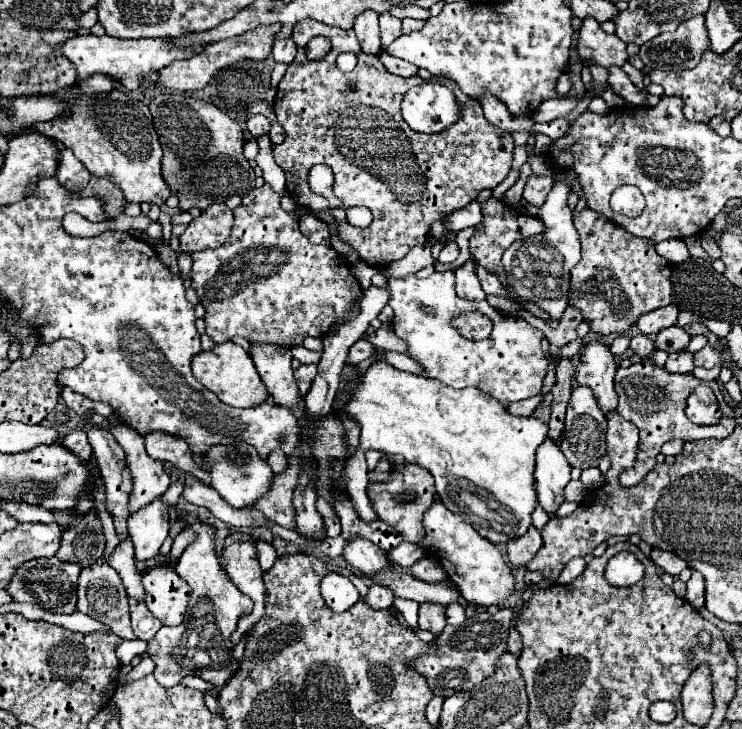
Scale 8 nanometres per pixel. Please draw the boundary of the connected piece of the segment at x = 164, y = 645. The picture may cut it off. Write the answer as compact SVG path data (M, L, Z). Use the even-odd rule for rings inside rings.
M186 518L196 532L196 542L190 544L174 566L176 574L186 580L190 588L190 602L186 616L180 626L162 626L152 640L148 640L148 656L154 660L154 676L162 686L176 686L186 676L198 676L216 688L222 688L240 668L240 662L232 656L230 636L236 630L240 616L252 612L252 600L244 596L232 580L226 576L222 566L218 564L214 552L216 532L212 526L198 522L196 518Z

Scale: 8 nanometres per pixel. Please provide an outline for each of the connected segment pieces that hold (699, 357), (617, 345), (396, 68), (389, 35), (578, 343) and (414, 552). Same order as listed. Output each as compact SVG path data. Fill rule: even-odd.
M708 344L694 354L694 364L700 366L700 368L712 368L714 364L720 364L722 362L722 356L720 352L716 352L714 348L710 348Z
M616 336L612 346L610 346L610 352L614 356L624 356L628 352L628 344L630 344L630 338L628 336Z
M382 50L382 52L378 54L378 58L380 58L380 62L384 64L384 68L386 68L390 74L396 74L396 76L404 76L404 78L408 78L408 76L414 76L414 74L418 72L418 68L414 68L414 66L408 64L406 60L400 60L400 58L390 56L386 50Z
M388 12L380 14L380 34L382 34L382 48L388 48L402 34L400 20Z
M577 338L564 346L562 350L560 350L560 359L562 358L571 358L580 353L583 348L584 343L582 339Z
M402 542L402 544L398 544L398 548L392 548L386 556L388 556L390 564L398 564L402 568L410 568L416 560L420 560L424 556L424 550L420 548L420 544Z

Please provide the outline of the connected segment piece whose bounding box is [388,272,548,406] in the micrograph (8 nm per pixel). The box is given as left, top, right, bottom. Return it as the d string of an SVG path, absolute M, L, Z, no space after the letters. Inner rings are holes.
M434 272L428 278L406 276L400 280L390 280L388 290L392 296L390 306L394 310L392 330L408 344L406 354L422 366L422 376L440 380L452 388L478 386L504 406L536 396L540 392L542 380L548 372L548 360L540 346L544 334L530 326L526 320L502 316L486 300L472 302L458 298L452 272ZM422 306L428 306L430 312L424 312ZM466 310L478 310L494 322L488 340L466 340L450 326L452 318Z

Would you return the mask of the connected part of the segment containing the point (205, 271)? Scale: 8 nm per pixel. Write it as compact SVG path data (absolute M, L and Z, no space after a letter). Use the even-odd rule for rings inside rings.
M264 184L260 188L254 188L250 190L248 194L242 196L242 204L234 210L234 228L232 228L232 234L228 238L228 242L224 246L220 246L218 250L208 250L208 252L196 252L192 254L192 260L194 260L194 266L192 266L192 288L196 290L202 306L206 308L206 334L222 344L222 342L228 342L232 336L242 336L246 340L252 340L252 342L268 342L268 344L278 344L278 346L286 346L286 348L292 348L292 346L300 346L302 340L306 336L324 336L330 326L336 322L336 320L348 320L348 316L356 316L356 300L360 300L360 284L356 284L356 278L350 274L350 268L344 264L344 258L332 248L332 246L316 246L312 244L300 230L298 230L298 220L300 216L296 212L286 212L280 208L280 194L276 194L272 190L270 184Z

